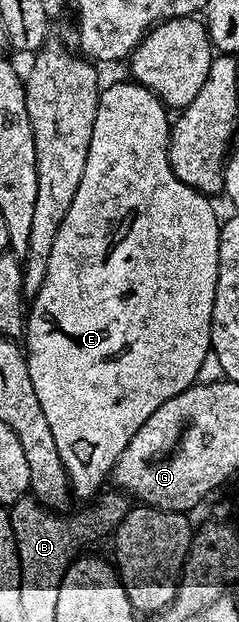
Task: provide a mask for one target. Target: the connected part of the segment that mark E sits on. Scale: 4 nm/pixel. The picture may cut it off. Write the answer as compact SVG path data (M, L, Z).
M135 82L128 84L112 84L100 93L100 101L96 107L94 118L94 134L90 134L90 150L86 154L86 170L82 170L82 182L78 182L78 194L74 194L74 202L70 202L70 210L66 218L62 218L62 226L58 226L58 238L54 238L54 250L50 250L50 258L46 266L46 278L31 301L30 311L26 316L26 355L30 382L34 382L34 390L38 393L38 402L42 402L42 410L46 413L46 422L50 422L50 431L54 434L54 443L58 446L58 454L66 466L68 481L72 483L73 493L77 497L92 496L109 479L114 465L126 450L130 438L138 434L142 422L162 406L170 398L182 394L182 390L197 383L200 367L206 354L212 350L210 326L212 311L216 297L218 282L218 238L221 221L216 220L216 212L207 195L196 192L186 182L182 182L174 174L168 157L168 137L170 135L170 112L158 97Z

